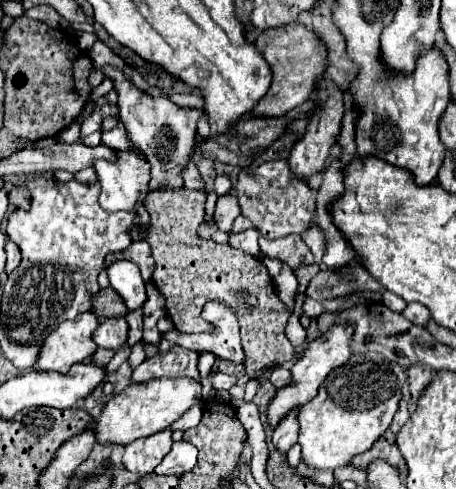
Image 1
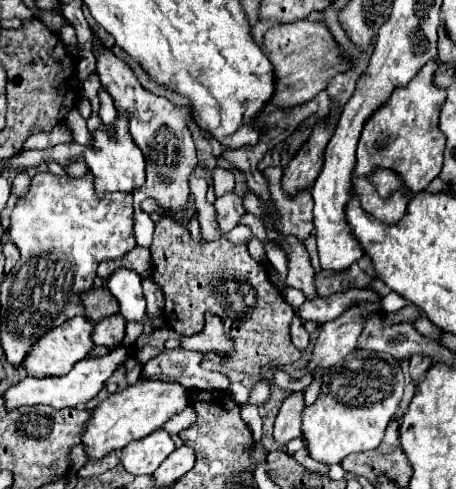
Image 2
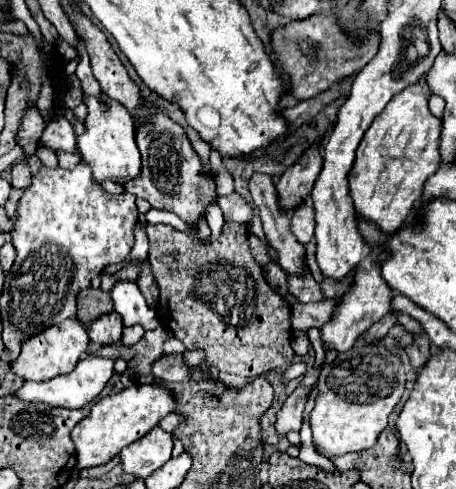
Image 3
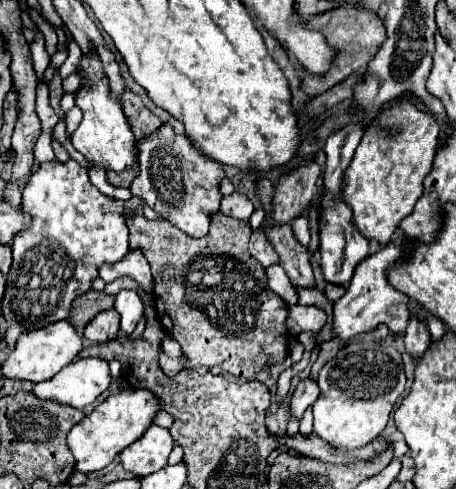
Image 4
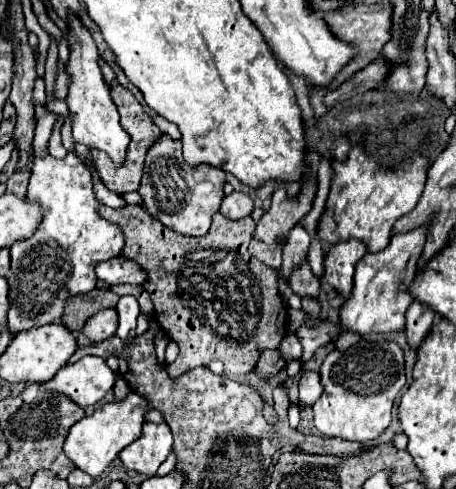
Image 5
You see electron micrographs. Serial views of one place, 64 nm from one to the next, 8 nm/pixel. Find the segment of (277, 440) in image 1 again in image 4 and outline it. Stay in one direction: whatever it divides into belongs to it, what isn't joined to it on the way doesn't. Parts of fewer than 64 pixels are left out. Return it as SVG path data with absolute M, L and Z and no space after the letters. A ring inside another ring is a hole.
M306 378L298 384L294 396L290 398L290 416L302 418L302 414L306 412L308 406L312 406L316 402L316 398L320 396L320 388L316 384L314 378Z

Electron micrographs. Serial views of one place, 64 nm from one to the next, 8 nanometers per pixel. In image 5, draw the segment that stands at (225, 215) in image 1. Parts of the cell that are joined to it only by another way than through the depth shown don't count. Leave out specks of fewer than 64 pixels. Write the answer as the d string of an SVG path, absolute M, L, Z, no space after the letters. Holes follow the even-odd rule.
M232 192L230 196L226 196L222 200L222 206L220 206L220 214L226 216L228 220L240 220L244 216L250 216L254 204L252 204L252 198L248 194L242 194L242 192Z

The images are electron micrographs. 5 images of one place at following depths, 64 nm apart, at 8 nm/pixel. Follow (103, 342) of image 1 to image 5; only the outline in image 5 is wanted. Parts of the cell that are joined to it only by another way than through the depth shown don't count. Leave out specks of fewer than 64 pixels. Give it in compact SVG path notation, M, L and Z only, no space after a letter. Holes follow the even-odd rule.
M104 308L100 312L96 312L86 326L82 328L82 332L92 340L92 342L102 342L106 338L110 338L118 328L118 314L114 308Z

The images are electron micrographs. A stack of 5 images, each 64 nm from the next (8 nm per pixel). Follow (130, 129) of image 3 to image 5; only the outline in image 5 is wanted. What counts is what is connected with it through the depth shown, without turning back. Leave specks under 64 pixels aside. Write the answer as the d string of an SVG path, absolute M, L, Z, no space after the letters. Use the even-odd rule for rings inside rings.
M68 12L68 46L70 46L70 56L66 60L66 74L70 76L70 88L66 96L68 112L72 116L72 136L74 142L84 144L86 148L98 148L104 150L116 164L124 162L126 148L130 144L128 132L120 126L120 116L110 100L110 88L106 86L102 72L98 68L98 50L96 44L88 32L88 28L82 26L82 22Z

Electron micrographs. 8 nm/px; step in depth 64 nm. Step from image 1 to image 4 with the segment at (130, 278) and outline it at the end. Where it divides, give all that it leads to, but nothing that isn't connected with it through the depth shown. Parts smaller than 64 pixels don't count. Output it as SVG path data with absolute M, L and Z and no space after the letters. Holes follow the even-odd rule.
M120 290L116 294L114 308L120 314L120 332L130 336L136 328L136 322L144 316L144 304L134 290Z

